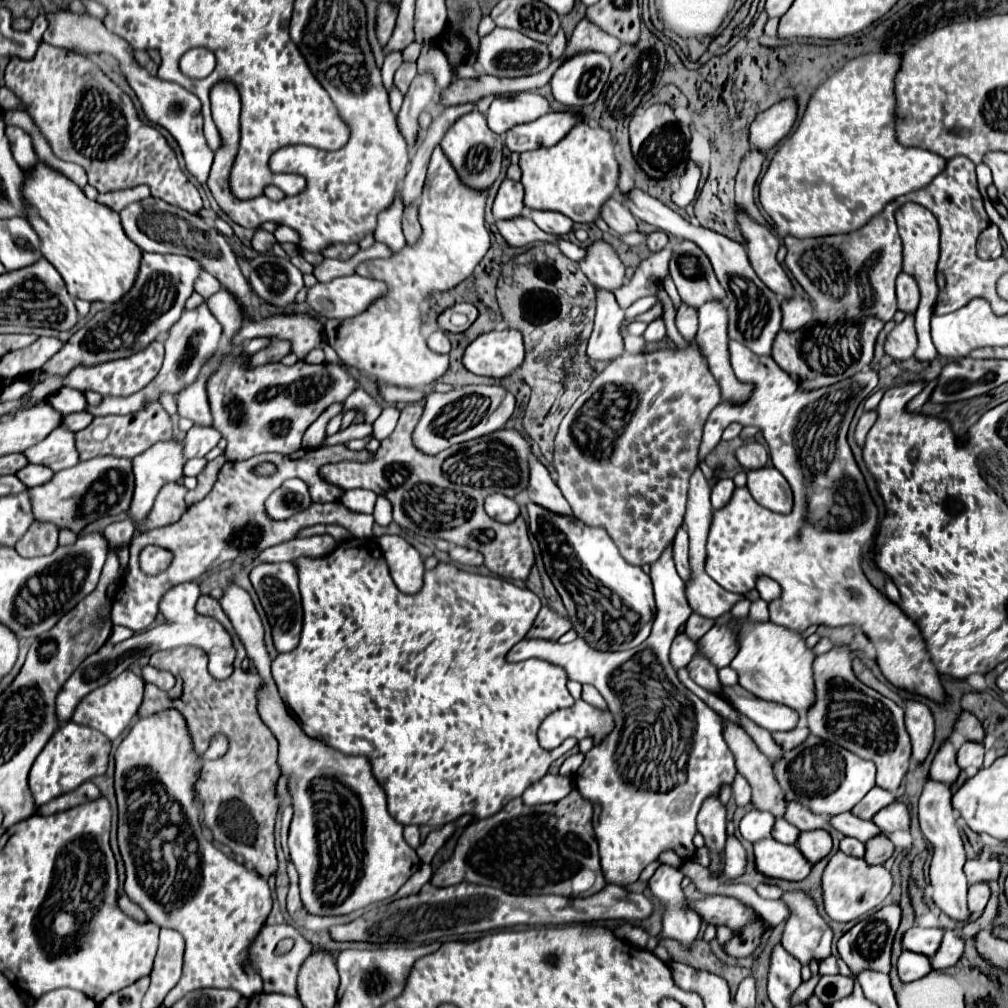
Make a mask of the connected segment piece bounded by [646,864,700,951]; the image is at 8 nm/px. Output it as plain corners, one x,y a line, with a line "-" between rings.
662,864
648,880
648,888
662,906
662,932
650,937
646,949
653,951
662,938
674,938
690,946
700,930
700,916
690,910
688,900
680,888
684,874
678,868

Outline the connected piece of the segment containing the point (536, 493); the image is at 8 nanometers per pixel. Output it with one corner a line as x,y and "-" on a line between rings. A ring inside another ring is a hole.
536,456
530,458
528,466
530,466
530,482
528,482
526,490
528,490
530,500
556,514
572,516
572,510
570,510
566,498
562,496
560,488
556,486
556,482
552,480
548,468

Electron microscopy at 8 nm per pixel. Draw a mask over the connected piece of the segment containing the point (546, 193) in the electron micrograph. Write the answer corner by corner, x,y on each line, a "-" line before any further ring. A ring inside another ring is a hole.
576,124
566,138
562,138
556,146
550,148
538,148
532,152
520,154
520,170
522,170
522,186
524,186
524,204
534,210
556,210
564,216
572,218
574,222
590,224
596,218
600,218
600,206
604,206
604,200
612,198
618,190
618,176
620,176
620,164
614,154
614,140
608,130
592,128
588,124

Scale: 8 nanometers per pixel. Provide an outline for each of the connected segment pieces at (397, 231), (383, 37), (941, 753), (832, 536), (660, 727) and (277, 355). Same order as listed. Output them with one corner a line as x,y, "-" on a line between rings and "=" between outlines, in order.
400,196
394,200
394,204
378,216
378,226
374,230
374,240
386,244
392,254
396,254
400,248
406,246
404,234
402,234
402,202
=
386,2
386,6
380,6
378,8
376,32
378,32
378,42
382,46
386,46
388,44
388,38
392,36
394,22
396,22
396,10
398,10
398,6
394,6
392,2
=
946,738
930,762
930,776
938,782
950,784
956,780
958,772
960,772
960,768
956,764
956,748
=
736,340
728,342
728,350
736,378
742,382
754,382
755,387
746,404
732,406
722,402
714,408
704,426
700,458
704,458
720,442
720,436
728,424
740,422
742,426
760,428
762,436
766,438
766,444
770,446
770,456
776,462
776,468
782,472
782,476
788,480
794,492
794,510
790,514
770,512
756,504
744,486
736,488
730,502
722,510
714,512
706,546
708,576
714,578
724,590
742,596
756,586
756,576
766,574
774,578
782,588
780,598
776,598
776,602
770,602
768,605
769,619
774,624
780,624
796,632
804,632
810,624
826,626
856,624
874,642
878,666
888,682
892,682
898,688
928,696
936,702
944,702
940,676
934,664
930,662
918,626
900,610
898,604
894,604
884,592
874,588
862,570
862,552
876,528
878,510
854,462
852,450
846,442
846,432
860,400
866,400
866,396
870,396
878,384
876,370
872,368
862,370
856,376
838,382
836,386
820,388
814,392
800,392
798,384
788,374
784,374
784,370
780,370
770,356
756,356
752,354
752,350
748,350
744,344
=
672,546
666,548
664,554
652,564
650,578
654,584
658,612
652,634
644,644
640,644
640,648
628,652
600,652
590,648
582,638
576,638
570,644
544,640
544,660
562,666
570,680
592,684
604,696
608,710
612,710
612,732
604,736
602,742
590,752
586,752
574,782
578,792
594,806
592,826
600,846
602,874
606,882
620,886
636,882
640,872
650,862
658,860
664,850
674,850
688,860
696,852
692,838
696,834
696,814
700,810
700,802
710,794
716,794
722,782
730,784
736,774
732,752
722,738
722,718
678,680
668,658
670,644
678,634
678,628
692,614
684,596
684,580
674,568
=
274,338
270,346
262,348
260,352
256,352
256,354
252,356
252,360
248,362
248,366
262,366
262,364
266,364
266,362
280,362
280,360
290,352
290,348
292,348
292,344
290,344
288,340
278,340
278,338

